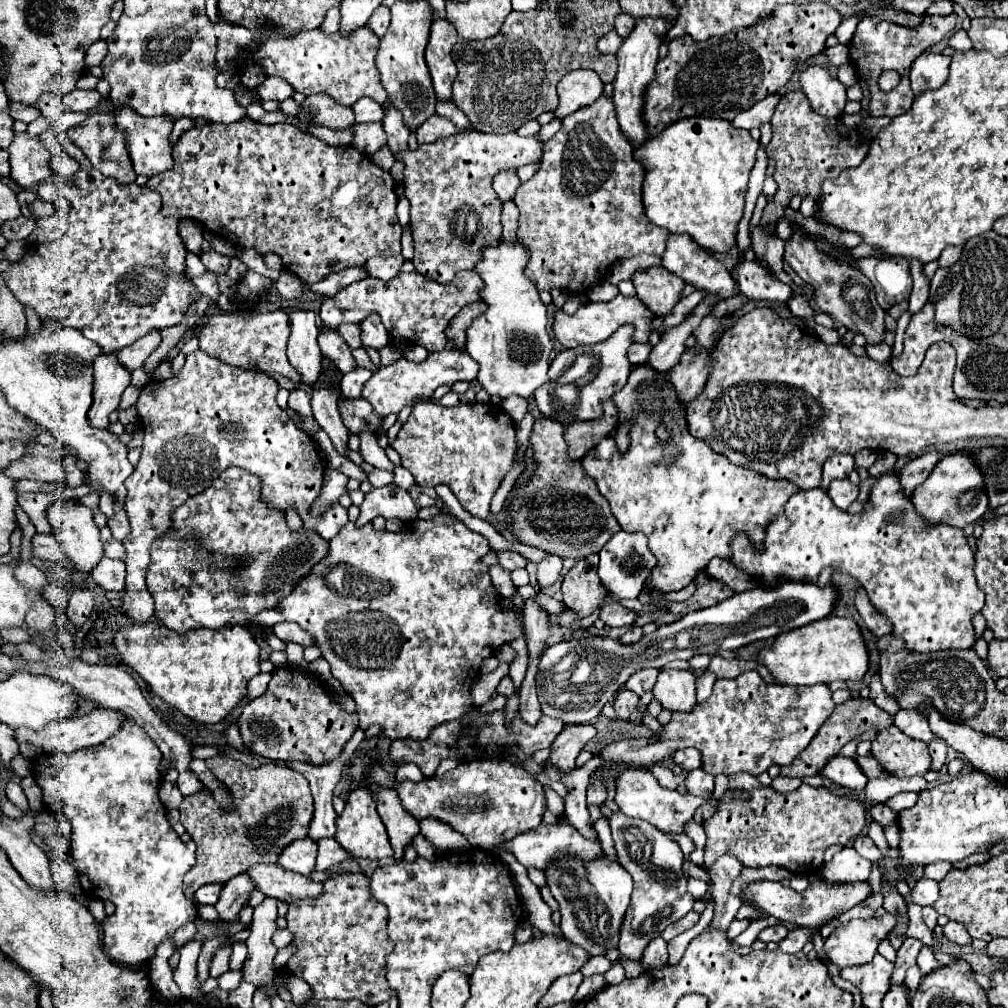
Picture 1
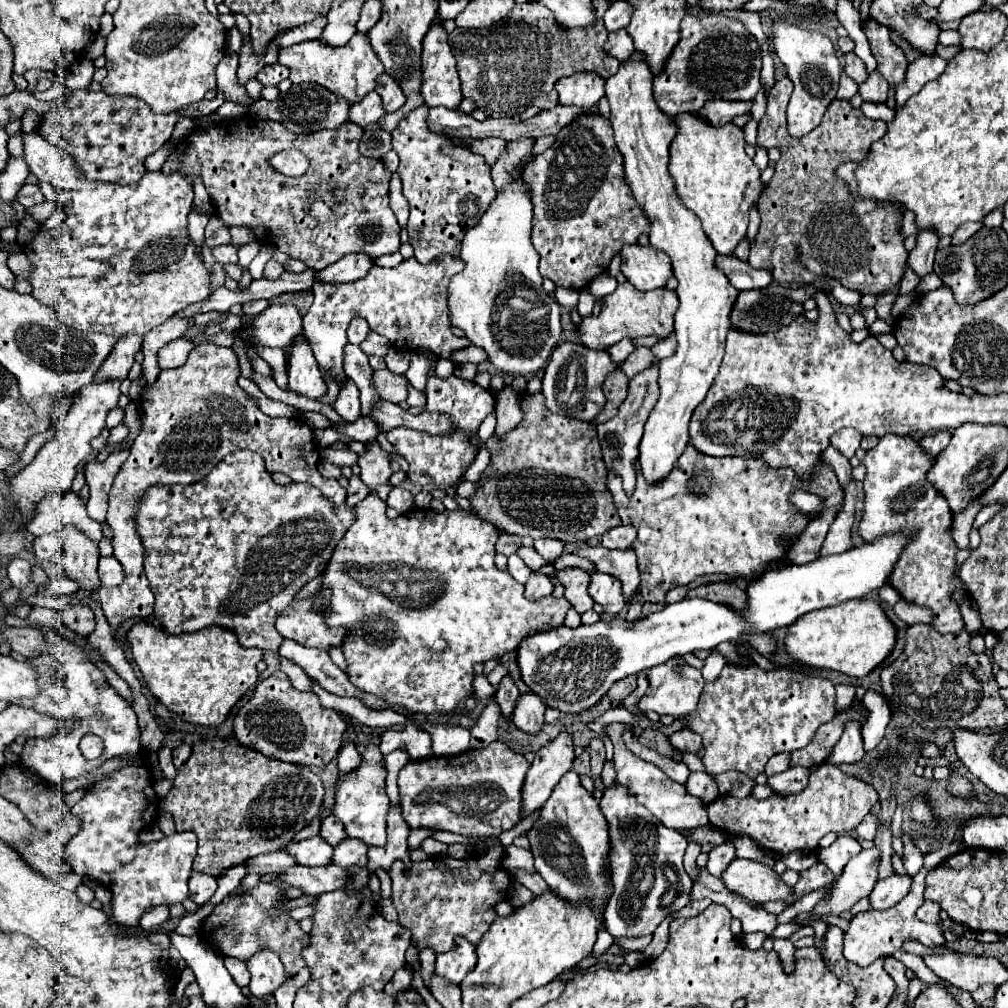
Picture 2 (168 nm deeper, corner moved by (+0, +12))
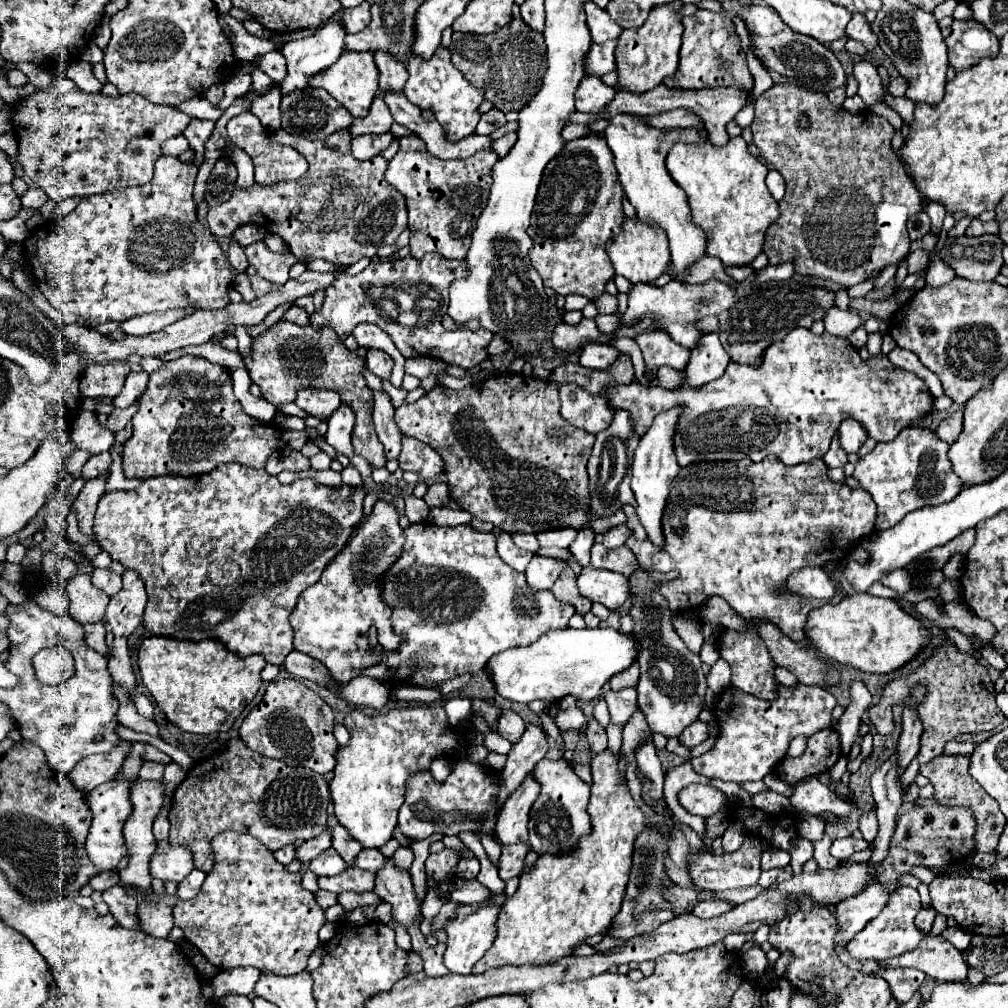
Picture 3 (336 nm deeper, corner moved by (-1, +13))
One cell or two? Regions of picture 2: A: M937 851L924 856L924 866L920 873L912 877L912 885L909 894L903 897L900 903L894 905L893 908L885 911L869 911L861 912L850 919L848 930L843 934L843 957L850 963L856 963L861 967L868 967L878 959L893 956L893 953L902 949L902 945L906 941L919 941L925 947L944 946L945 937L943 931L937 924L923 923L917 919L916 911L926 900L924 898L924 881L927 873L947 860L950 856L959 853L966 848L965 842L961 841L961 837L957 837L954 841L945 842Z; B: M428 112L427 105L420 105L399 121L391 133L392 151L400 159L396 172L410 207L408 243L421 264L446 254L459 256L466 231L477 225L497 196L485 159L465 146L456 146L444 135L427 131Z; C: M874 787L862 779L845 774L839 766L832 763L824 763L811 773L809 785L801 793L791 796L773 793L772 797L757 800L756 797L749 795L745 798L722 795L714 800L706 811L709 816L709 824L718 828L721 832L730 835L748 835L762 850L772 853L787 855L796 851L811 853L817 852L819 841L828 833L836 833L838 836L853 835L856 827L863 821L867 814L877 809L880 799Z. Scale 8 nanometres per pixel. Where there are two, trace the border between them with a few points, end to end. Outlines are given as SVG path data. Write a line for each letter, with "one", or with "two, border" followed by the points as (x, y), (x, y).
A: one
B: one
C: one

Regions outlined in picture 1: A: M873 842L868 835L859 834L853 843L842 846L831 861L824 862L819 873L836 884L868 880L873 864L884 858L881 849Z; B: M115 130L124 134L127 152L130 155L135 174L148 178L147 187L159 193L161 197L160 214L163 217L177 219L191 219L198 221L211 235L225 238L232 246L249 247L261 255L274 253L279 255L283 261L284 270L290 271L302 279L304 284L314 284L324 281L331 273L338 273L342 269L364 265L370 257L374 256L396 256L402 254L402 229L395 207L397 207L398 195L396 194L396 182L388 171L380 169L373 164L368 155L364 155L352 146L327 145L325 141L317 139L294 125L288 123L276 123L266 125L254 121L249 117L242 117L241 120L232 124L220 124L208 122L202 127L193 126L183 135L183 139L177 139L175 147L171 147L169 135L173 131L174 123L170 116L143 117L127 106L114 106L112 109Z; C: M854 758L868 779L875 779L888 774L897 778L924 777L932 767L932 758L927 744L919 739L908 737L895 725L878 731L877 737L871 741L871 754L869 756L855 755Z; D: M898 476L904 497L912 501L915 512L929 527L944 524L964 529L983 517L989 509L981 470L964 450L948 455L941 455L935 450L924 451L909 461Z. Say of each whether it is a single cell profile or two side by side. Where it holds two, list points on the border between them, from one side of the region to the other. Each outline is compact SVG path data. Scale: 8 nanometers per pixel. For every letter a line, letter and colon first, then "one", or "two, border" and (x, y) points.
A: two, border (850, 845), (862, 856), (873, 863)
B: two, border (172, 148), (171, 153), (174, 160), (172, 166), (168, 170), (148, 178)
C: two, border (869, 754), (879, 764), (887, 774)
D: two, border (941, 455), (932, 471), (912, 492), (910, 498)

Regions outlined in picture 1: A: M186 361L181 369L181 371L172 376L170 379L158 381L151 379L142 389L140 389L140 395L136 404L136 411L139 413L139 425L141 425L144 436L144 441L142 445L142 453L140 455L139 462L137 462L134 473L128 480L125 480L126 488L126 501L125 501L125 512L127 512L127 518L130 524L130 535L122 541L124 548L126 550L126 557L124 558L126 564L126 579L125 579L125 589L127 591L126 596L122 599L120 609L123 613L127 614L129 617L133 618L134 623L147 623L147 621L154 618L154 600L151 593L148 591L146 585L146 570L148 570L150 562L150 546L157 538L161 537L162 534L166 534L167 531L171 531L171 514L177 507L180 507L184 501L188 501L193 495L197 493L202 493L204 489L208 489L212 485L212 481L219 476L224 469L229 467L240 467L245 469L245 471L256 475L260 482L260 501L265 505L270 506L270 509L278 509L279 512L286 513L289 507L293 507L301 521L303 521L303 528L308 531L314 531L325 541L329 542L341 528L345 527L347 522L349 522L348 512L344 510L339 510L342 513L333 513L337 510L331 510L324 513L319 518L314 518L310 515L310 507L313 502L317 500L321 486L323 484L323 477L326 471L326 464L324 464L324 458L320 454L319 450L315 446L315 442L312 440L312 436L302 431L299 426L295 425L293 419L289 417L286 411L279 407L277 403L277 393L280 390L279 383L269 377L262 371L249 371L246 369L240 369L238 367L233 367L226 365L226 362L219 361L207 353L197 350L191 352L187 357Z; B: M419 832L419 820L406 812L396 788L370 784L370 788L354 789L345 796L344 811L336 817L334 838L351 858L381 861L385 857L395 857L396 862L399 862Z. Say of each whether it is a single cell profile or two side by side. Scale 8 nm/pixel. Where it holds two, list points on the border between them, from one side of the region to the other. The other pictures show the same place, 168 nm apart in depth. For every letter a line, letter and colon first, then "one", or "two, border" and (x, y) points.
A: one
B: two, border (370, 788), (369, 791), (375, 802), (375, 808), (380, 820), (384, 825), (394, 856)

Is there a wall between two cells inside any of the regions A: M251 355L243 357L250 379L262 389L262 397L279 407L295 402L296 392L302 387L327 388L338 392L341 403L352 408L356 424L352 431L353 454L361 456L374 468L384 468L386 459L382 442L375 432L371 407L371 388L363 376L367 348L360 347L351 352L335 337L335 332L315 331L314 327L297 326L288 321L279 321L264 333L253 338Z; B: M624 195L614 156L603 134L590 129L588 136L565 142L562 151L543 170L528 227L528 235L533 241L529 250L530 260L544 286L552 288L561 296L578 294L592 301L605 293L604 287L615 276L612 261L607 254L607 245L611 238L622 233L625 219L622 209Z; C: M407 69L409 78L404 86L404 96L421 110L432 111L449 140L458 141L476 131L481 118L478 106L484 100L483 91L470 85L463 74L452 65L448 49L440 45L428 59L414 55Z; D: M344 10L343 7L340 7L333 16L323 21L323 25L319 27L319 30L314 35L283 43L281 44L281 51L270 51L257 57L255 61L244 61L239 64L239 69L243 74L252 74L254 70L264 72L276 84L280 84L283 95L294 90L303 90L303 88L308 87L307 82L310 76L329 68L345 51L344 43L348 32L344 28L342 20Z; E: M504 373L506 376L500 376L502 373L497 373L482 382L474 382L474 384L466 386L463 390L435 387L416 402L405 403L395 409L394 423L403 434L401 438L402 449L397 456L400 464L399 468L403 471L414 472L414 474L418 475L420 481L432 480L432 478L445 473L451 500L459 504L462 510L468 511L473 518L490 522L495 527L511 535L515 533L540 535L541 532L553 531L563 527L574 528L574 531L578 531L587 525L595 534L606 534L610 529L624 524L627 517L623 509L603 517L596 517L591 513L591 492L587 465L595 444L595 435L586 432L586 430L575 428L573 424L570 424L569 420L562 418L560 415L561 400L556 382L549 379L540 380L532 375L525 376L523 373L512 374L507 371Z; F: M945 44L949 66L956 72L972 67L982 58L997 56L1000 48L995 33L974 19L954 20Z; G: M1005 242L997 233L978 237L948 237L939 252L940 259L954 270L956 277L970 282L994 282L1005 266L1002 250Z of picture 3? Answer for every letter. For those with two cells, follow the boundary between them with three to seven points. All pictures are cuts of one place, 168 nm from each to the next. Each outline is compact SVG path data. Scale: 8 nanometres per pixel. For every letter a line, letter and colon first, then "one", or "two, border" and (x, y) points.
A: one
B: one
C: one
D: two, border (281, 51), (286, 63), (286, 75), (281, 83)
E: two, border (403, 435), (411, 435), (430, 445), (444, 461), (445, 472)
F: one
G: one

